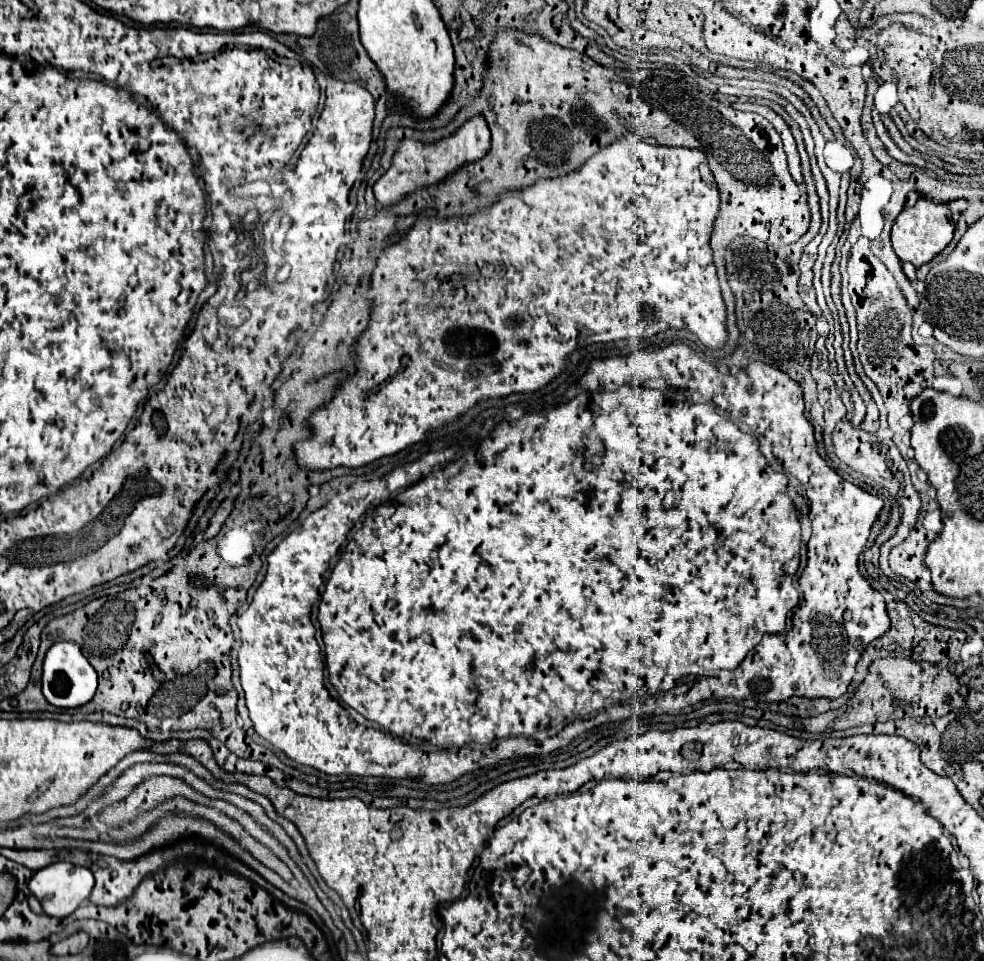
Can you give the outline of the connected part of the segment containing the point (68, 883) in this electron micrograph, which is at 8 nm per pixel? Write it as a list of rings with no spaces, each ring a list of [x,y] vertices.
[[[51,863],[31,877],[29,891],[39,899],[47,915],[67,917],[81,901],[89,899],[93,891],[93,873],[73,863]]]

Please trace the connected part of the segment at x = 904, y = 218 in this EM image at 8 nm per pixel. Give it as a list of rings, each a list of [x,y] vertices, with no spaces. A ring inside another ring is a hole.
[[[921,197],[913,207],[905,207],[897,215],[891,231],[893,249],[901,261],[909,261],[915,267],[921,267],[923,263],[929,263],[931,259],[935,259],[951,243],[953,229],[955,225],[953,225],[949,207],[943,203],[935,203],[927,197]]]

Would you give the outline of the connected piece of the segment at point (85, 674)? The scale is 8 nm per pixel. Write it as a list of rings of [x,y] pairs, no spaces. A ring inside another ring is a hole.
[[[73,641],[55,643],[43,661],[43,695],[45,699],[61,709],[73,709],[89,703],[97,689],[97,673]]]

